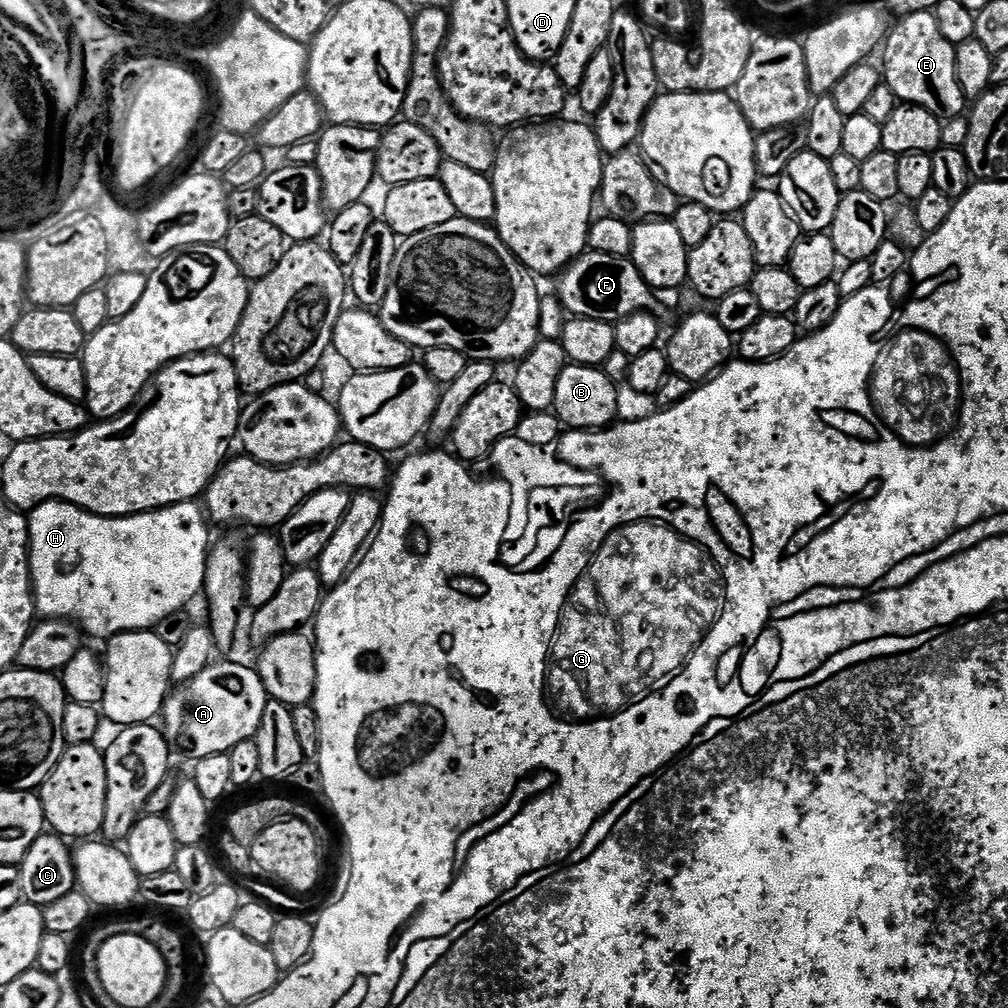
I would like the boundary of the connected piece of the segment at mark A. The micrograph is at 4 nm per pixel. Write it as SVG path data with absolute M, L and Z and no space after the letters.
M224 660L209 664L202 674L194 674L184 684L176 684L169 691L162 713L162 731L169 745L181 748L193 761L210 754L231 753L232 748L253 739L262 726L262 714L270 699L259 671L247 668L247 663L231 664Z

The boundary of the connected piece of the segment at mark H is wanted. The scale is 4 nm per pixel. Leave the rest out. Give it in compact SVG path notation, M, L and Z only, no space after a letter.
M47 500L28 516L28 565L32 575L32 600L45 621L75 622L101 642L123 632L155 629L162 618L183 612L204 587L209 521L199 503L175 504L133 516L96 516L85 508L61 500Z

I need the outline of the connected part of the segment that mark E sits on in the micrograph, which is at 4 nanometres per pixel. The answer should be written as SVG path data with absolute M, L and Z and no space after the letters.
M912 10L897 20L900 21L896 29L887 33L882 44L883 83L888 85L897 101L917 104L935 116L949 118L965 115L966 98L962 94L962 86L958 86L956 73L956 45L942 36L935 11Z

